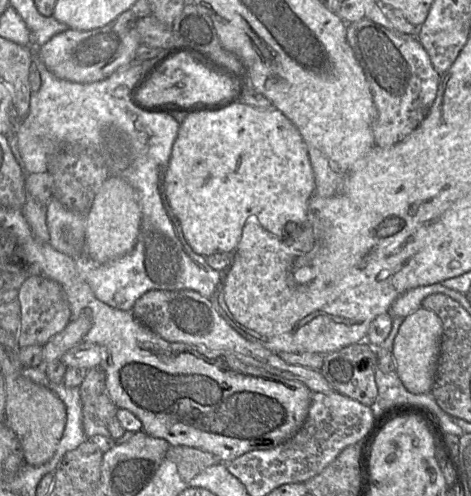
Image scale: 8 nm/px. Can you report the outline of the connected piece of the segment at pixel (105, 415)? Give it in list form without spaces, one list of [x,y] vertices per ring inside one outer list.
[[[99,366],[88,370],[79,387],[83,415],[93,415],[102,423],[116,417],[118,407],[111,400],[106,389],[106,375]]]

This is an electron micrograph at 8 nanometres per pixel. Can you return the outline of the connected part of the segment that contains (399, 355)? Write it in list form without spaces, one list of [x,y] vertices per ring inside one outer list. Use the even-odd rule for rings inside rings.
[[[423,307],[407,315],[393,342],[396,373],[405,388],[413,394],[431,392],[434,383],[442,337],[442,322],[432,310]]]

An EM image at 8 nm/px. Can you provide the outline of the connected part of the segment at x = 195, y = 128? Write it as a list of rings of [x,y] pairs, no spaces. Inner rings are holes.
[[[238,101],[216,111],[189,113],[180,124],[166,172],[165,194],[172,215],[180,225],[187,243],[196,254],[207,257],[215,253],[233,253],[240,241],[242,229],[249,221],[258,222],[263,228],[280,237],[283,242],[288,242],[289,236],[293,235],[293,230],[301,230],[306,221],[308,205],[314,192],[315,177],[306,143],[297,127],[280,110],[274,107],[259,109]]]

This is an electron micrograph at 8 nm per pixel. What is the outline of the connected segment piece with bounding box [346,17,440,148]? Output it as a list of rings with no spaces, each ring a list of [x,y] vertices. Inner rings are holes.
[[[366,17],[346,23],[346,39],[369,84],[375,105],[375,145],[395,145],[410,135],[428,114],[437,95],[440,74],[413,35],[389,30]]]

